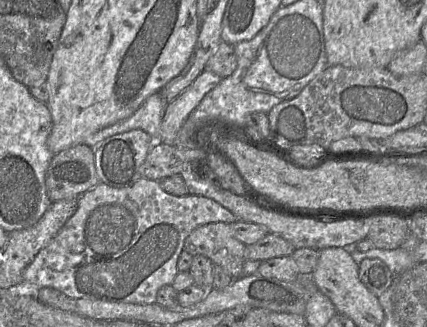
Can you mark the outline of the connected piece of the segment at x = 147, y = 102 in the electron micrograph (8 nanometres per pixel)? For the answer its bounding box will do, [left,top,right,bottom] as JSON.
[84,93,166,149]

